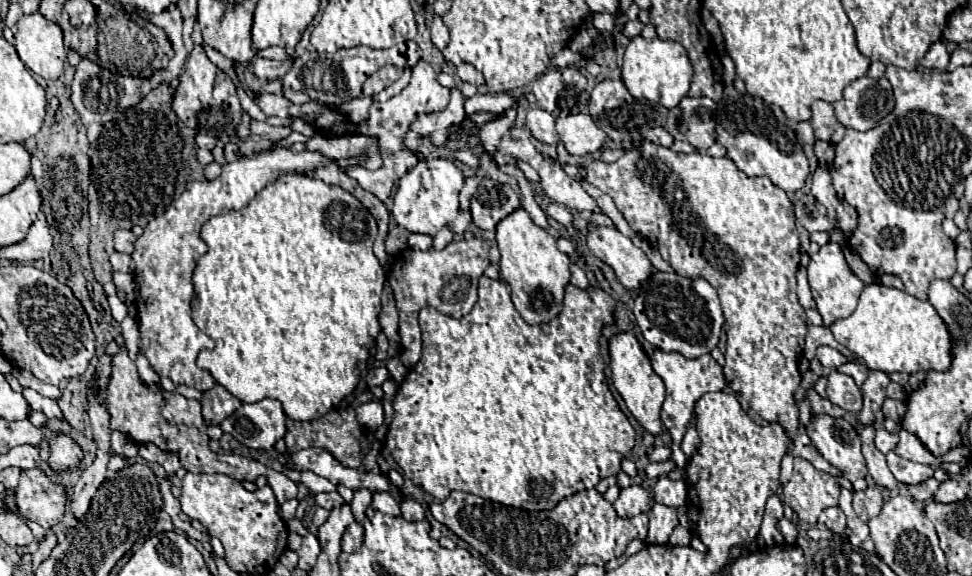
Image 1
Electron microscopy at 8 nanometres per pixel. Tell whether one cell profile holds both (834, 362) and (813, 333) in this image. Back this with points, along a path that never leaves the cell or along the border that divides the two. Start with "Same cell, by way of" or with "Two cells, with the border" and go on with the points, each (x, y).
Two cells, with the border (815, 357), (816, 348), (827, 345), (827, 347), (835, 348), (838, 352), (841, 352), (849, 361)

